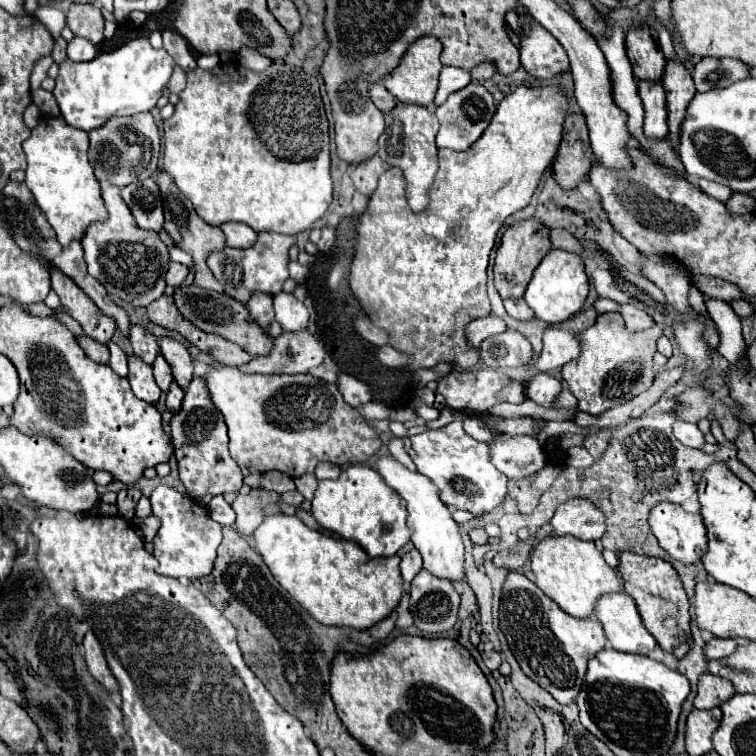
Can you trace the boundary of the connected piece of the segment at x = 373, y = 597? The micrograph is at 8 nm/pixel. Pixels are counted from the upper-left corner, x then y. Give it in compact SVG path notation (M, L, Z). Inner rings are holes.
M272 515L266 517L264 523L254 531L256 537L256 549L264 557L266 565L270 567L274 579L320 623L334 625L334 627L352 627L358 631L370 629L384 617L388 617L394 607L400 603L404 589L400 579L400 557L368 557L360 545L346 539L334 539L328 535L322 535L320 531L314 531L306 527L298 517L294 515Z

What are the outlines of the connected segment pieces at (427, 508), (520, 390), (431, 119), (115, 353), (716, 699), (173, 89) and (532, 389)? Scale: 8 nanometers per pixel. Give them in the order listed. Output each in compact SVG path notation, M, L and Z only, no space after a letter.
M380 457L376 461L376 469L384 477L384 481L406 501L408 525L412 527L412 543L424 559L424 569L434 577L448 579L452 583L464 581L464 545L458 523L452 519L448 507L438 499L438 489L432 485L432 481L428 481L428 477L420 473L408 471L394 457Z
M518 381L514 385L510 385L508 389L500 391L498 395L501 401L507 401L513 404L520 404L526 399L524 386L522 383L518 383Z
M396 103L396 109L390 109L386 115L386 129L378 139L378 155L382 161L390 163L392 167L398 167L404 171L404 177L408 181L408 203L412 211L422 211L428 205L428 189L434 181L436 169L438 169L438 155L436 155L436 133L440 129L440 121L434 115L430 107L424 105L404 105Z
M112 341L108 343L108 349L110 349L110 367L112 367L112 371L114 373L118 373L120 377L126 377L128 375L128 359L126 359L126 353L118 347L118 345L114 345Z
M702 673L698 679L698 693L694 699L696 709L714 709L720 707L724 701L728 701L734 695L734 687L728 679L712 675L712 673Z
M176 67L170 81L168 81L168 91L170 93L180 93L186 87L186 73L182 67Z
M538 373L528 383L528 399L536 401L542 407L554 407L556 397L560 395L560 389L562 389L562 383L556 377L548 373Z

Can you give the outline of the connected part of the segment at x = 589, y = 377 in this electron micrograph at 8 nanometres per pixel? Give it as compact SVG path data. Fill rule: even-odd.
M600 313L596 323L580 335L582 355L560 369L562 379L578 399L580 411L600 415L628 399L634 399L652 385L652 357L656 353L656 341L664 335L662 329L652 327L646 331L628 331L620 313Z

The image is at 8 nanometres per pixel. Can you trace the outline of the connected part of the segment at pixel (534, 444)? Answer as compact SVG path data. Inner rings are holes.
M516 435L508 441L490 441L492 463L510 479L524 479L546 465L546 453L536 437Z

